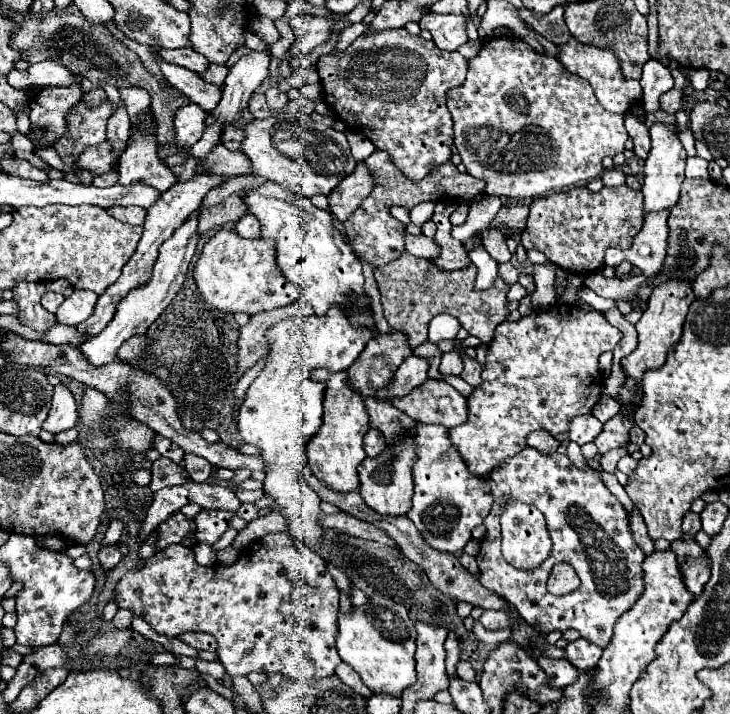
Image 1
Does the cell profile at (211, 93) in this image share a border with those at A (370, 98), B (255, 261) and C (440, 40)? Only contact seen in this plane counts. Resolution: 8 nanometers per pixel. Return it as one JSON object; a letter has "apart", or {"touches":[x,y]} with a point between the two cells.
{"A":"apart","B":"apart","C":"apart"}

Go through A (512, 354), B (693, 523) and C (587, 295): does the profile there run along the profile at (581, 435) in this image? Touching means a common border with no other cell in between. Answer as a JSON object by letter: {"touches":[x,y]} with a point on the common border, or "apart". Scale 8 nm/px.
{"A":{"touches":[576,416]},"B":"apart","C":"apart"}

